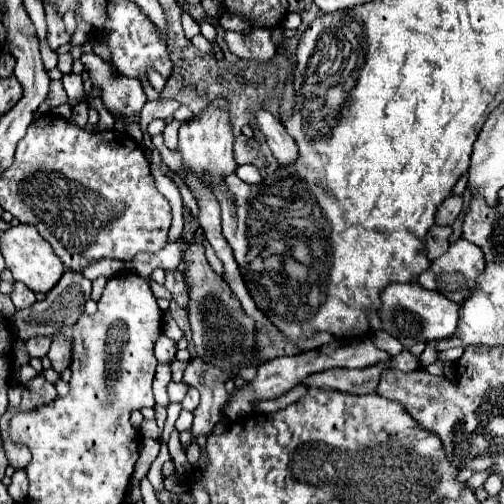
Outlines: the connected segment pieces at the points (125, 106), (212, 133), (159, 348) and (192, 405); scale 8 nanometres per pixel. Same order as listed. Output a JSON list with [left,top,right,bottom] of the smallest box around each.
[[80,53,146,123],[178,99,236,189],[156,335,178,365],[182,385,199,411]]

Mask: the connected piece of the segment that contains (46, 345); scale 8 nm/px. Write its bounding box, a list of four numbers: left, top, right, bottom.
[26,337,50,357]

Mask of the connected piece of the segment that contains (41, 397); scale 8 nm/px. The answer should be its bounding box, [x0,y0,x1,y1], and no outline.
[20,375,58,411]

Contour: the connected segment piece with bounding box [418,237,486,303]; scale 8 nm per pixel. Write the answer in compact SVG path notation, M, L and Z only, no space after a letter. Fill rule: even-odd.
M466 239L454 241L448 251L432 261L432 265L418 275L424 289L444 293L448 299L460 303L476 287L476 277L484 271L484 253Z

